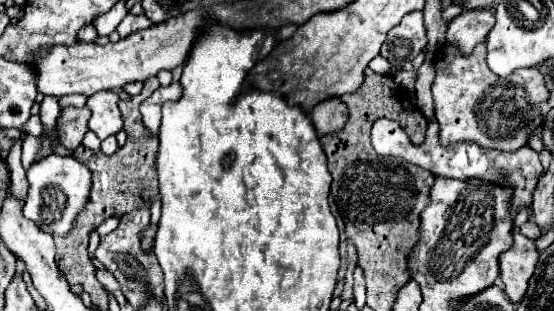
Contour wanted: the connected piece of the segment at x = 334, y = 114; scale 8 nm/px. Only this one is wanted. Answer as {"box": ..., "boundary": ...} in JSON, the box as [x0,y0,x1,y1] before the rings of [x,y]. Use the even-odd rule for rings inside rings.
{"box":[312,99,348,137],"boundary":[[[340,99],[322,101],[312,111],[312,125],[318,131],[318,137],[328,133],[332,135],[344,129],[346,121],[348,121],[348,107]]]}

